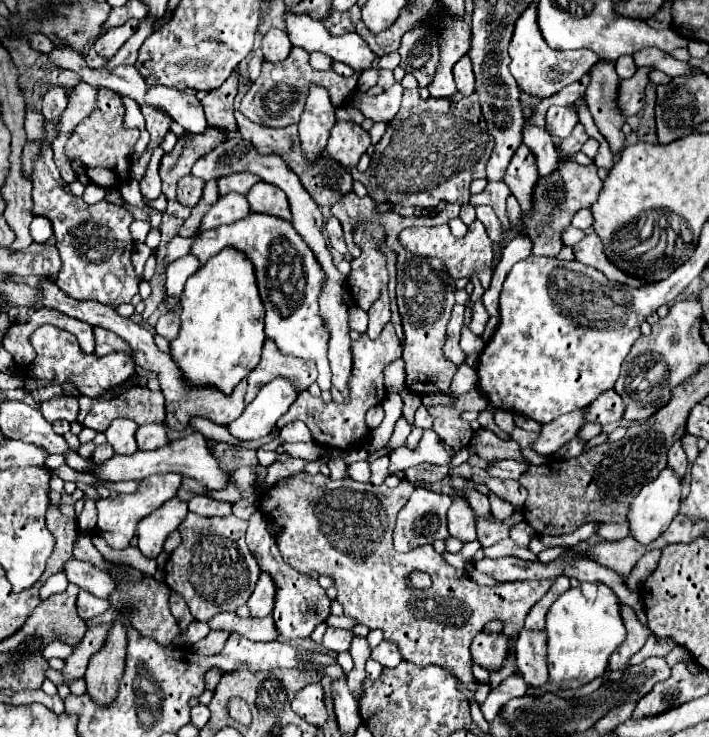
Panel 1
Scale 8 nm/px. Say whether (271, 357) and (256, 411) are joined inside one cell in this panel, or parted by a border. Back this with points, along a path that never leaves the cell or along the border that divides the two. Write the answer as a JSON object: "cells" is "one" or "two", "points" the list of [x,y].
{"cells":"two","points":[[245,406],[252,403],[264,385],[277,378],[284,378],[292,382],[292,385],[295,385],[298,392]]}

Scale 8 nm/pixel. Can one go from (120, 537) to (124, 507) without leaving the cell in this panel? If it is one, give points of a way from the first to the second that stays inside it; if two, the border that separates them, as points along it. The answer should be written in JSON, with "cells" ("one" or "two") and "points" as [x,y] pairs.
{"cells":"one","points":[[119,527]]}

